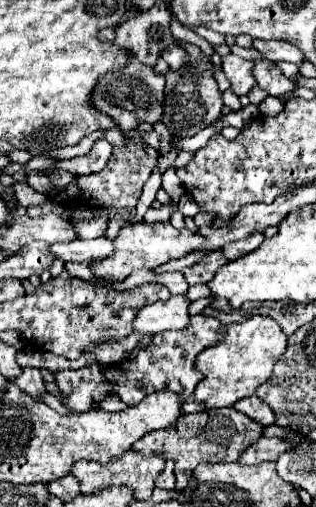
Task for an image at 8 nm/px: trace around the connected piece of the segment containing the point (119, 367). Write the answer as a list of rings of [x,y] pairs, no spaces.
[[[194,315],[192,325],[182,331],[164,331],[162,335],[154,335],[152,343],[138,351],[134,359],[120,361],[110,365],[110,369],[104,373],[100,371],[98,363],[82,367],[82,369],[68,369],[56,373],[56,385],[68,395],[66,407],[72,411],[90,411],[100,407],[100,399],[108,393],[118,395],[128,407],[138,405],[146,395],[152,395],[156,391],[174,391],[182,395],[182,399],[188,399],[194,393],[196,383],[202,379],[202,373],[196,367],[196,357],[208,347],[214,347],[222,341],[220,329],[224,327],[222,321],[210,315]]]

